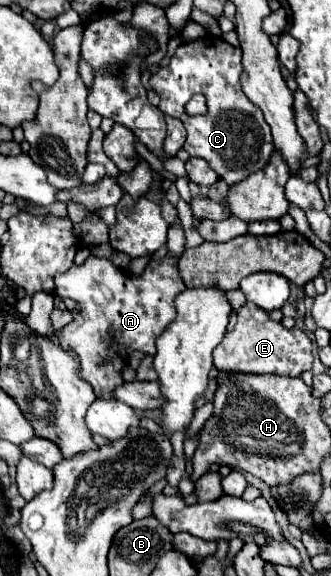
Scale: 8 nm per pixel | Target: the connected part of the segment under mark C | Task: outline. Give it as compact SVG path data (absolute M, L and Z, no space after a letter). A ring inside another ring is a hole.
M208 33L196 41L180 45L170 63L150 77L150 87L160 97L158 109L168 117L174 117L174 113L186 113L184 107L192 95L202 93L206 97L206 115L182 115L182 123L188 133L184 149L192 157L206 159L218 177L228 185L240 183L254 171L262 169L274 151L270 127L264 121L262 111L254 107L254 103L250 103L250 99L242 93L240 73L240 47L234 47L224 39Z

